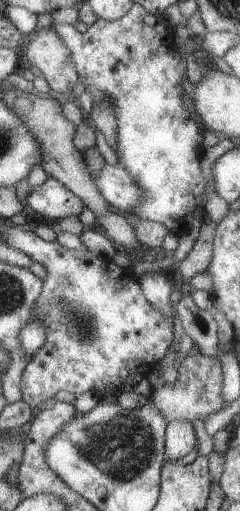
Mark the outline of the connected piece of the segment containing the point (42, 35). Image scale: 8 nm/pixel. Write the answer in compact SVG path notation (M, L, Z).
M53 25L40 31L32 41L24 44L26 58L40 70L44 80L54 92L72 92L78 84L78 73L72 62L69 48L53 31Z

